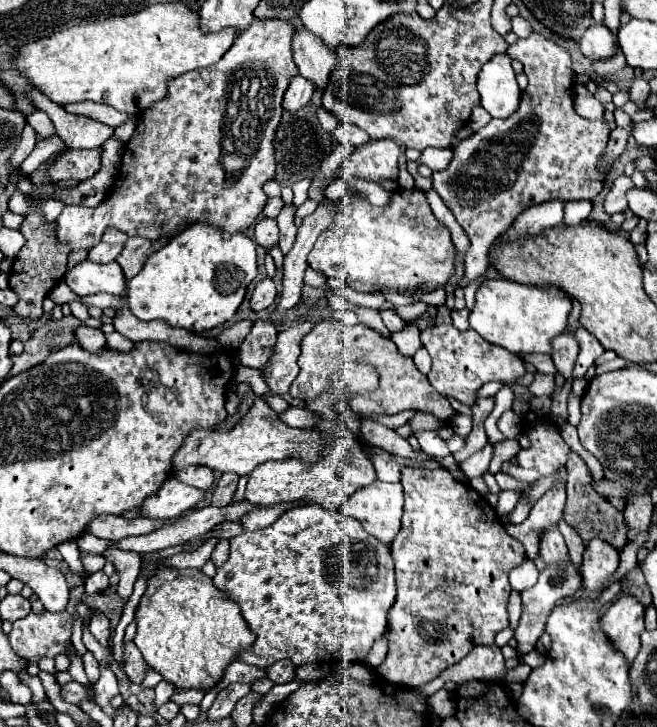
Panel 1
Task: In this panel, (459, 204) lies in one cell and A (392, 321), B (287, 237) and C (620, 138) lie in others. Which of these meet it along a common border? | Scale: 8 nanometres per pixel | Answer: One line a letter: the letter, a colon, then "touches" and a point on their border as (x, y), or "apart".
A: apart
B: apart
C: touches (605, 150)

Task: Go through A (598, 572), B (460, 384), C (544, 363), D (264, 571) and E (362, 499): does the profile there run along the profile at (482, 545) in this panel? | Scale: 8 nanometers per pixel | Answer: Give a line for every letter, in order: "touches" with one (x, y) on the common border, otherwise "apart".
A: apart
B: apart
C: apart
D: touches (395, 589)
E: touches (402, 513)

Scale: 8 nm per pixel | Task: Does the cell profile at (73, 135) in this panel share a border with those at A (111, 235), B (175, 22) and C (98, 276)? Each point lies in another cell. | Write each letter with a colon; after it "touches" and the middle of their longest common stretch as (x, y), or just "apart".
A: apart
B: touches (47, 97)
C: apart

